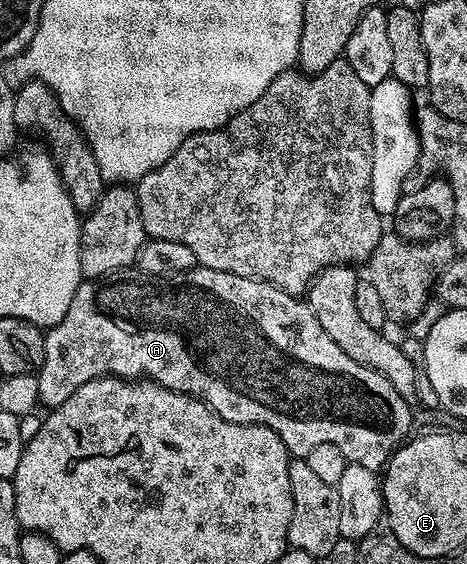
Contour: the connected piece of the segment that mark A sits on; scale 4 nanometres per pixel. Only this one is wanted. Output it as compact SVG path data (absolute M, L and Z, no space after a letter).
M200 265L193 267L190 271L167 276L143 275L136 270L126 269L120 273L102 275L99 279L82 281L79 289L75 289L75 297L71 297L71 305L67 313L63 313L63 317L56 320L50 327L53 328L45 331L43 361L35 372L39 381L40 406L45 409L63 405L63 401L67 401L67 397L71 397L71 393L75 393L79 385L87 385L87 381L102 379L104 375L115 375L119 379L144 377L172 391L203 400L212 411L219 413L219 417L227 421L251 425L261 423L269 427L275 433L279 433L290 456L304 457L311 453L311 449L315 449L315 445L330 443L339 449L339 453L343 453L343 457L348 462L358 463L363 465L363 469L371 469L375 472L380 472L384 468L394 451L406 442L410 434L409 426L413 423L413 415L409 412L410 404L403 397L399 397L399 393L395 393L391 381L359 365L359 361L351 361L351 357L347 357L347 353L343 353L343 349L339 349L339 345L331 341L331 336L323 330L323 325L315 321L315 313L311 313L308 302L302 301L296 295L288 295L283 289L265 283L261 279L239 277L235 273L223 273Z

